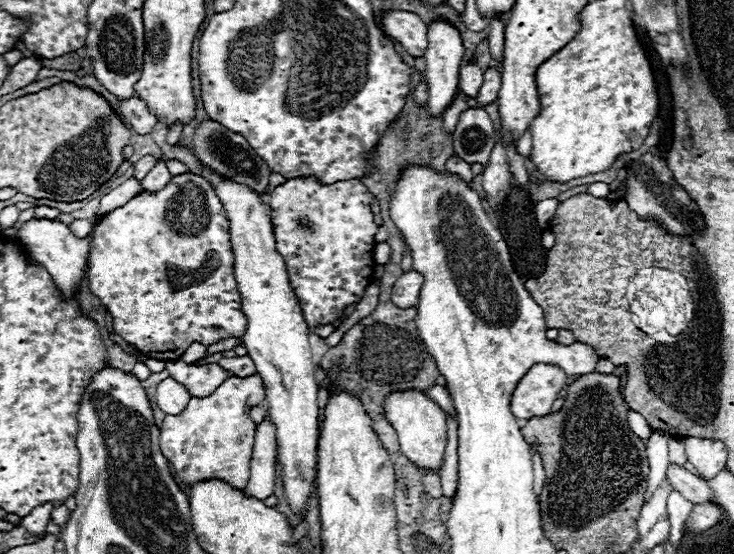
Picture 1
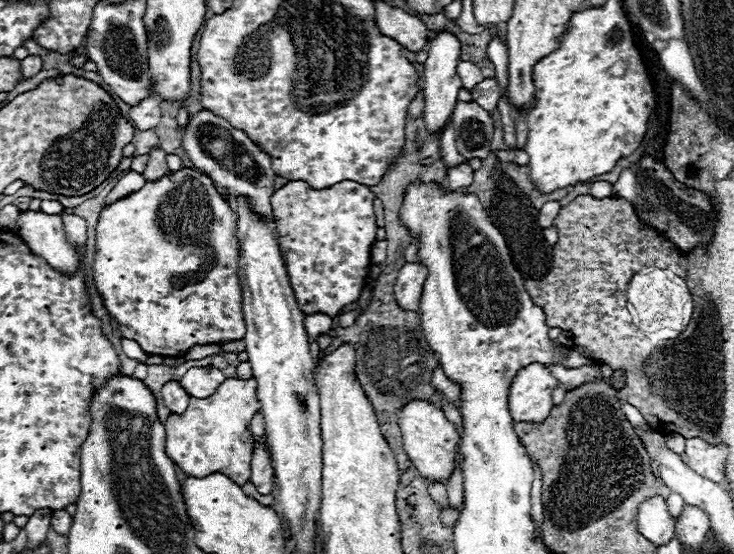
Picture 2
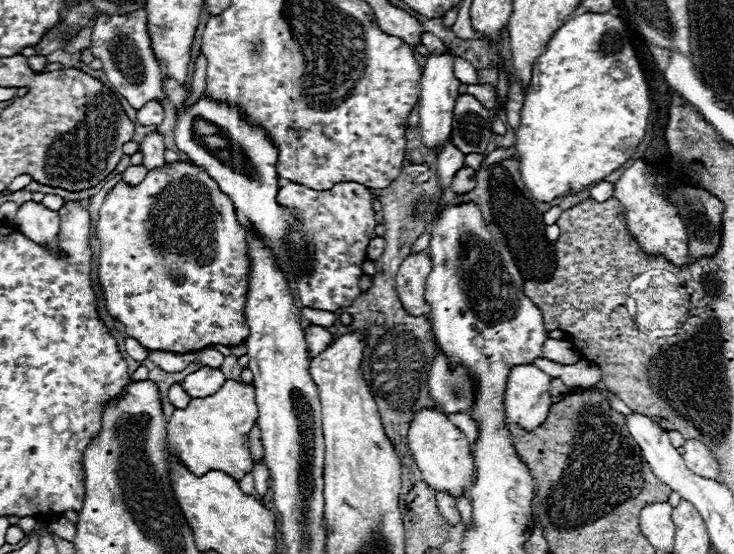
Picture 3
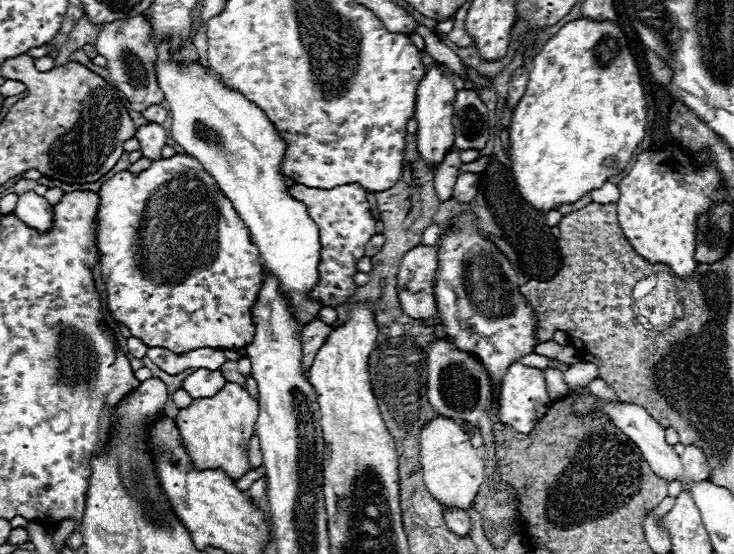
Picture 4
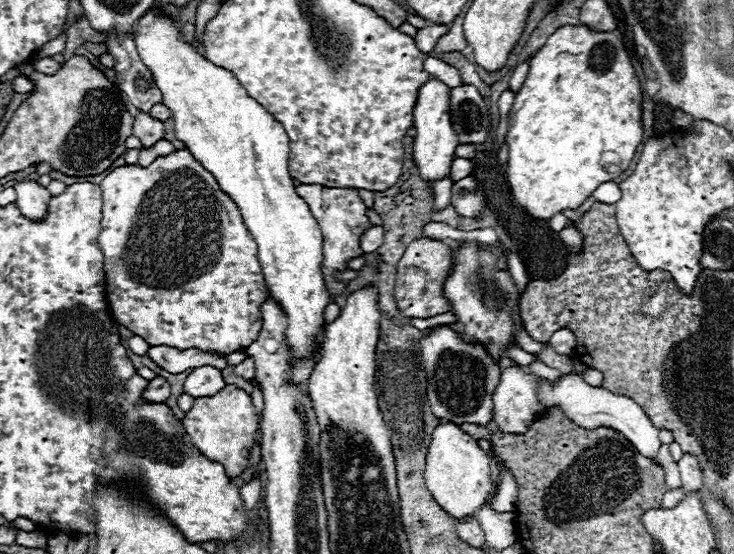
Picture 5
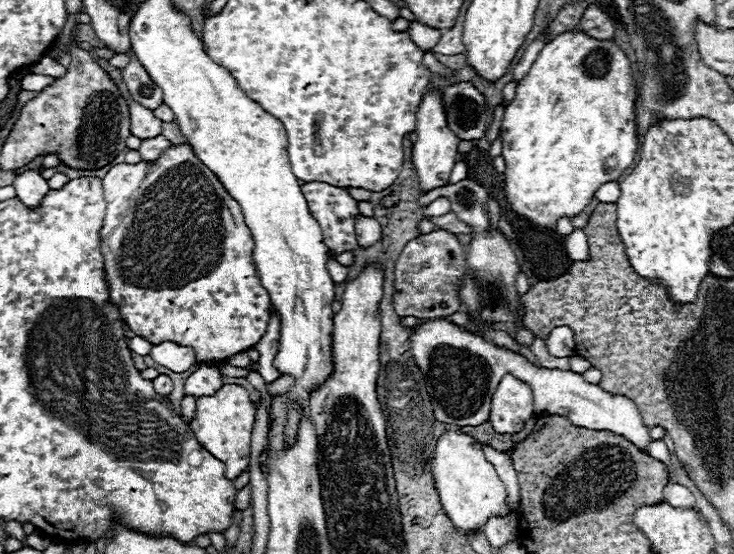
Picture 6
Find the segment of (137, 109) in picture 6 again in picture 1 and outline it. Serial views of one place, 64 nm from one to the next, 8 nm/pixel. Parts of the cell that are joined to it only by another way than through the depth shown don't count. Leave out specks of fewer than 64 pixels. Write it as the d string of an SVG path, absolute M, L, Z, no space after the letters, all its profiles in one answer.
M158 160L158 164L146 174L146 178L142 180L142 190L144 192L160 192L168 182L172 180L172 174L168 172L166 164L162 160Z

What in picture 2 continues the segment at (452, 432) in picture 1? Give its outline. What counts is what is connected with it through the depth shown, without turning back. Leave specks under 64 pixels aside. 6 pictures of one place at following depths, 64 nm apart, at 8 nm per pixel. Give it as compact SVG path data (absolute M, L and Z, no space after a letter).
M454 466L454 472L452 472L452 476L444 482L444 486L446 486L446 492L448 492L448 502L450 502L454 508L460 508L460 506L462 506L462 492L464 492L460 466Z

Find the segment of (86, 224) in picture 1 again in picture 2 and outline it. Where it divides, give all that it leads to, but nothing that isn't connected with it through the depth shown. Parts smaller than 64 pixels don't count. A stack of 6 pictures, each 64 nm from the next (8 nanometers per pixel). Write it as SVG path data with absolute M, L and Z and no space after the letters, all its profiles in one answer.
M64 216L64 230L68 240L72 240L74 244L80 246L80 250L84 250L86 246L86 220L80 216Z

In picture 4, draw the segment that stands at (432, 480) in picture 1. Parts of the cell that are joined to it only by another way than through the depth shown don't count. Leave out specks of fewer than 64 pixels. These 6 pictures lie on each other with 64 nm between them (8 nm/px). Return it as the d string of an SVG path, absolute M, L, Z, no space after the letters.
M444 508L444 520L446 520L446 526L452 532L456 532L456 534L468 534L470 520L468 520L464 510L460 510L460 508Z

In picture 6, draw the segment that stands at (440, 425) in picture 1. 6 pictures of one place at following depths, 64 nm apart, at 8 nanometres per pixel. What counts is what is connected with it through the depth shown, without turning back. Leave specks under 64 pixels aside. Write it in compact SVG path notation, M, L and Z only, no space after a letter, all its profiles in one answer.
M452 428L444 430L444 434L436 442L436 450L430 460L430 472L434 478L434 488L438 492L440 504L456 528L464 532L476 530L484 526L488 516L508 514L508 506L504 504L504 484L494 472L494 466L486 460L482 446L472 436Z

